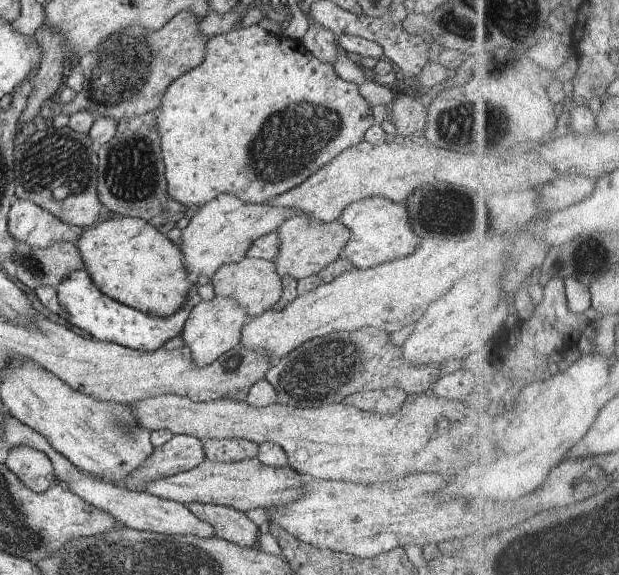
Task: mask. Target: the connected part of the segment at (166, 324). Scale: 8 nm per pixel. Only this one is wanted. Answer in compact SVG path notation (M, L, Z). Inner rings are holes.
M85 269L69 273L56 287L56 292L59 303L65 311L65 317L73 327L79 327L79 329L87 331L92 338L118 343L119 345L145 352L157 351L169 339L182 335L189 314L193 307L202 300L202 297L198 294L198 285L195 282L188 291L185 305L182 305L175 315L171 315L171 317L155 317L129 307L119 300L107 297L93 283L93 279Z

